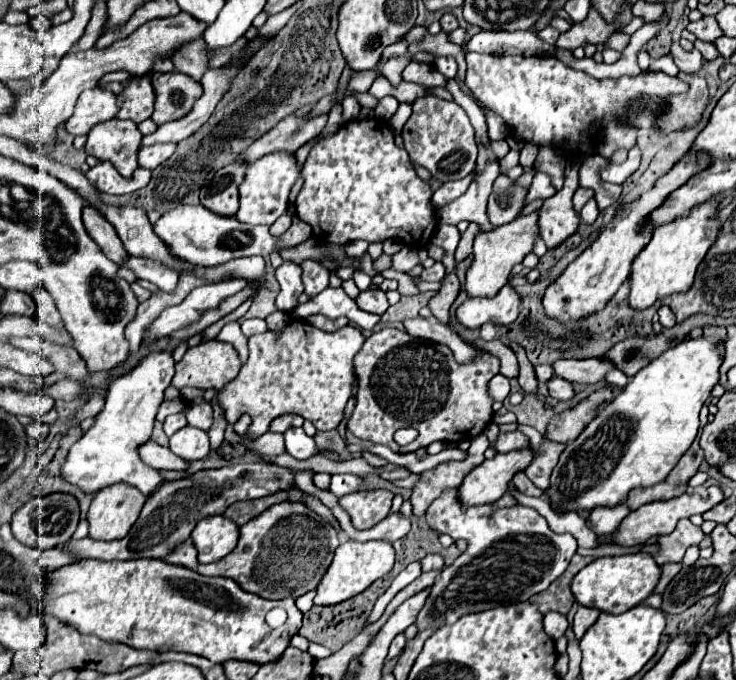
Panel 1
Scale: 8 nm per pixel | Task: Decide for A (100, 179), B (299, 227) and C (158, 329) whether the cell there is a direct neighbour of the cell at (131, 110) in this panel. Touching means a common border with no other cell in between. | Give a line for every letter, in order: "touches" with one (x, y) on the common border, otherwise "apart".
A: apart
B: apart
C: apart

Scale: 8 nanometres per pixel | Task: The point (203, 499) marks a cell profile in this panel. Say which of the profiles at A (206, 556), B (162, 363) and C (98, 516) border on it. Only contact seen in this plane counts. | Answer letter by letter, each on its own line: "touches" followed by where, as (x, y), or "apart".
A: touches (199, 520)
B: touches (155, 489)
C: touches (126, 533)

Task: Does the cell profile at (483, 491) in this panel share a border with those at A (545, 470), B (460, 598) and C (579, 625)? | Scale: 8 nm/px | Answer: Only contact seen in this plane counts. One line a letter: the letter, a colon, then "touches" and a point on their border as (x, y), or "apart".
A: touches (531, 458)
B: touches (469, 506)
C: apart

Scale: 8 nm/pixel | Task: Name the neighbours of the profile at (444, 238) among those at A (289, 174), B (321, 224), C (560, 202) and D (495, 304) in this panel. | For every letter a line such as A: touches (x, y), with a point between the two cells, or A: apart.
A: apart
B: touches (432, 233)
C: apart
D: apart

